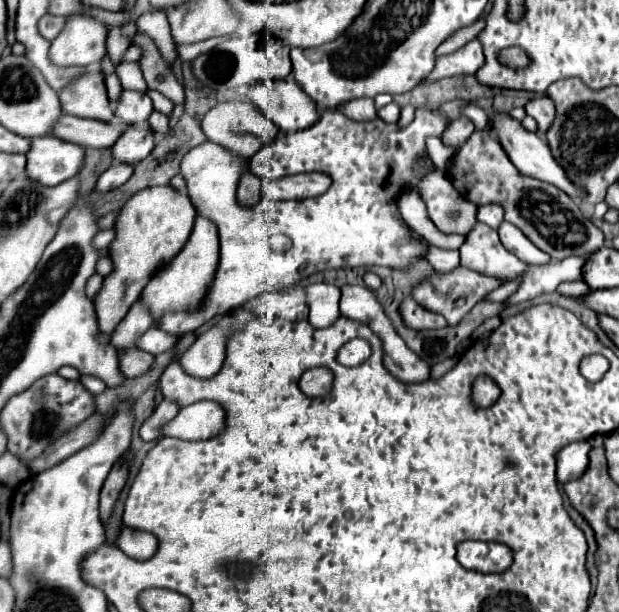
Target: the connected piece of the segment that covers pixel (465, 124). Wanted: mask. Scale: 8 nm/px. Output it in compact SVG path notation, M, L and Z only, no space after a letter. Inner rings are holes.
M459 116L457 120L449 122L445 134L441 134L441 142L443 142L445 146L457 148L457 146L461 146L461 144L473 134L473 130L475 130L473 122L471 122L469 118L465 118L465 116Z

